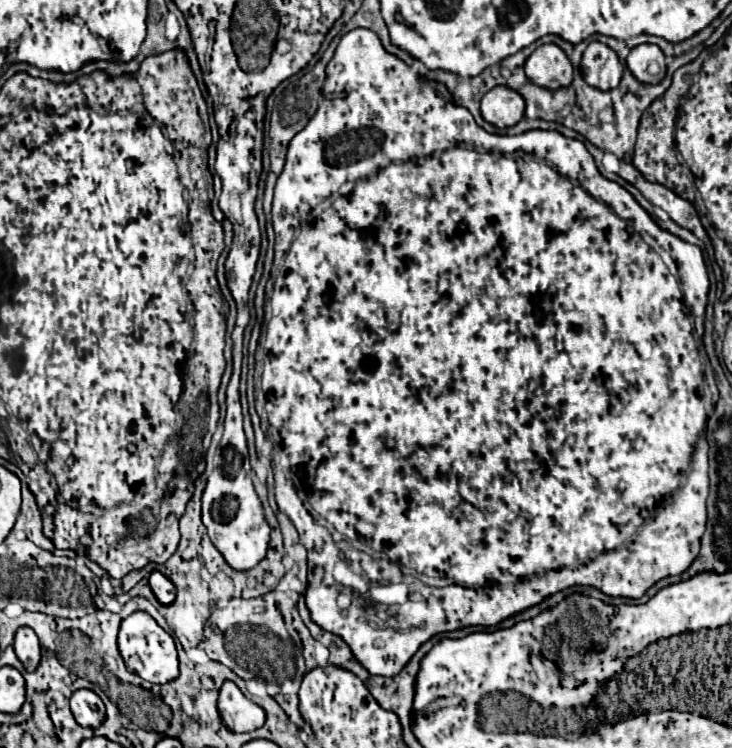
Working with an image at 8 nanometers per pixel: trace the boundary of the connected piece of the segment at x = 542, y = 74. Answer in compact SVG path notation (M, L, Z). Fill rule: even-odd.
M556 45L538 47L524 63L524 73L530 83L556 91L572 83L572 63L566 53Z

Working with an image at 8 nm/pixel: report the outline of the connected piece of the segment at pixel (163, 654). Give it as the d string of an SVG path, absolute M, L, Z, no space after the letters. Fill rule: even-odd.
M134 611L120 623L118 649L130 673L140 675L150 683L168 683L178 677L178 655L170 633L166 633L148 613Z

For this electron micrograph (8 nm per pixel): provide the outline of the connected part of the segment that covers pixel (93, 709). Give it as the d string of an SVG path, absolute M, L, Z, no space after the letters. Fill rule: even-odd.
M78 689L70 697L70 709L76 721L82 727L90 727L90 729L98 729L106 717L106 707L102 699L90 689Z

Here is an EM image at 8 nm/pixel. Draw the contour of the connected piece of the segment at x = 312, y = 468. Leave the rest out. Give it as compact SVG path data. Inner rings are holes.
M354 29L354 31L350 31L350 33L346 33L346 35L344 35L344 37L342 37L342 39L340 39L340 43L338 43L338 47L336 47L336 51L334 51L334 57L332 57L332 59L330 59L330 63L328 63L328 67L326 67L326 73L328 73L328 77L326 77L326 83L324 83L324 89L322 89L322 107L318 107L318 111L316 111L316 115L314 115L314 117L312 117L312 119L310 119L310 121L308 121L308 125L306 125L306 127L304 127L304 129L302 129L302 131L300 131L300 133L298 133L298 135L294 135L294 139L292 139L292 141L290 141L290 145L288 145L288 151L286 151L286 165L284 165L284 169L282 169L282 173L280 173L280 177L278 177L278 181L276 181L276 187L274 187L274 203L272 203L272 225L274 225L274 231L276 231L276 245L274 245L274 269L272 269L272 281L274 281L274 293L272 293L272 297L270 297L270 305L272 305L272 319L270 319L270 321L268 321L268 327L265 327L265 325L263 325L263 326L262 326L262 327L261 327L261 334L260 334L260 337L266 337L266 343L264 343L264 344L259 344L259 346L258 346L258 348L257 348L257 350L256 350L256 353L255 353L255 361L256 361L256 363L255 363L255 373L254 373L254 377L261 377L261 387L256 387L256 411L266 411L266 419L264 419L264 423L262 423L262 425L264 425L264 431L266 431L266 435L268 435L268 437L270 437L270 439L272 439L272 445L274 445L274 465L276 465L276 471L274 471L274 473L276 473L276 475L274 475L274 479L276 479L276 481L278 481L278 483L275 483L275 499L276 499L276 503L277 503L277 505L278 505L278 509L279 509L279 511L282 511L282 513L286 513L286 515L288 515L288 517L290 517L290 521L292 521L292 523L294 523L294 527L296 527L296 531L298 531L298 533L300 533L300 543L302 543L302 545L304 545L304 547L306 547L306 549L308 549L308 589L306 589L306 605L308 605L308 611L310 611L310 617L312 617L312 621L314 621L314 623L316 623L316 625L320 625L320 627L322 627L322 629L324 629L324 631L332 631L332 633L334 633L334 635L340 635L340 637L342 637L342 639L344 639L344 641L346 641L346 643L348 643L348 647L350 647L350 649L352 649L352 653L354 653L354 657L356 657L356 659L358 659L358 661L360 661L360 663L362 663L362 665L364 665L364 667L366 667L366 669L368 669L368 673L370 673L370 675L382 675L382 677L394 677L394 675L398 675L398 673L400 673L400 671L402 671L402 667L404 667L404 665L406 665L406 663L408 663L408 661L410 661L410 657L412 657L412 655L414 655L414 653L416 653L416 651L418 651L418 647L420 647L420 645L422 645L422 643L426 643L426 641L428 641L428 639L430 639L430 637L432 637L432 635L436 635L436 633L444 633L444 631L454 631L454 629L464 629L464 627L470 627L470 625L484 625L484 627L490 627L490 625L496 625L496 623L500 623L500 621L502 621L502 619L506 619L506 617L510 617L510 615L514 615L514 613L520 613L520 611L524 611L524 609L528 609L528 607L532 607L532 605L536 605L536 603L540 603L540 601L542 601L542 599L544 599L544 597L548 597L548 595L552 595L552 593L556 593L556 591L562 591L562 589L566 589L566 587L572 587L572 585L592 585L592 587L596 587L596 589L600 589L600 591L602 591L602 593L606 593L606 595L610 595L610 597L630 597L630 599L640 599L640 597L642 597L642 595L644 595L644 593L646 593L646 591L648 591L648 589L650 589L650 587L652 587L652 585L654 585L654 583L656 583L656 581L660 581L660 579L662 579L662 577L668 577L668 575L680 575L680 573L682 573L682 571L686 571L686 567L690 567L690 563L692 563L692 561L694 561L694 559L696 559L696 555L698 555L698 551L700 551L700 537L702 537L702 533L704 533L704 532L705 532L705 530L706 530L706 523L707 523L707 508L706 508L706 501L707 501L707 498L708 498L708 452L709 452L709 444L708 444L708 442L707 442L707 440L706 440L706 438L705 438L705 437L704 437L704 436L702 436L702 437L701 437L701 438L700 438L700 439L698 439L698 437L700 437L700 433L702 433L702 431L704 431L704 427L706 427L706 411L704 411L704 373L702 373L702 371L700 371L700 355L698 355L698 349L696 349L696 341L694 341L694 335L692 335L692 331L694 331L694 332L695 332L695 334L696 334L696 335L695 335L695 337L696 337L696 338L702 338L702 337L703 337L703 335L704 335L704 330L705 330L705 329L704 329L704 319L705 319L705 309L706 309L706 305L707 305L707 304L708 304L708 291L709 291L709 287L710 287L710 281L709 281L709 277L708 277L708 271L706 271L706 265L704 265L704 257L702 257L702 251L700 251L700 247L696 247L696 245L690 245L690 243L686 243L686 241L682 241L682 239L678 239L678 237L674 237L674 235L672 235L672 233L668 233L668 231L662 231L662 229L660 229L660 227L658 227L658 225L656 225L656 223L654 223L654 221L652 221L652 217L650 217L650 215L648 215L648 213L644 213L644 209L642 209L642 207L640 207L640 205L638 205L638 203L636 203L636 199L634 199L634 197L632 197L632 195L630 195L630 193L628 193L628 191L626 191L626 189L622 189L622 187L620 187L620 185L618 185L618 183L614 183L614 181L608 181L608 179L606 179L606 177L602 177L602 175L600 175L600 171L598 171L598 167L596 167L596 163L594 163L594 159L592 159L592 155L590 155L590 153L588 153L588 149L586 149L586 147L584 147L584 143L582 143L582 141L576 141L576 139L568 139L568 137L564 137L564 135L560 135L560 133L558 133L558 131L538 131L538 129L536 129L536 131L526 131L526 133L520 133L520 135L514 135L514 137L510 137L510 135L490 135L490 133L486 133L486 131L484 131L484 129L480 129L480 127L478 127L478 125L476 125L476 121L474 121L474 117L472 117L472 115L470 115L470 111L466 111L466 109L464 109L464 107L458 107L458 105L456 105L456 103L454 103L454 101L452 101L452 99L450 99L450 93L448 93L448 91L446 91L446 87L442 87L442 83L434 83L434 81L426 81L426 79L422 79L422 77L418 77L418 75L416 75L416 73L414 73L414 71L412 71L412 69L410 69L410 67L408 67L408 65L404 65L404 63L402 63L402 61L400 61L400 59L396 59L396 57L394 57L394 55L390 55L390 53L386 53L386 51L384 51L384 47L382 47L382 43L380 43L380 39L378 39L378 35L376 35L376 33L374 33L374 31L370 31L370 29ZM344 183L354 183L354 189L352 189L352 191L350 191L350 193L348 193L348 195L340 195L340 193L338 193L338 189L340 189L340 187L342 187L342 185L344 185ZM638 229L640 229L640 231L646 231L646 233L648 233L648 235L650 235L650 237L652 237L652 239L654 239L654 241L656 241L656 243L658 243L658 244L659 244L659 245L660 245L660 247L662 247L662 248L664 248L664 249L665 249L665 250L668 250L668 251L669 251L669 252L672 252L672 257L674 257L674 258L672 258L672 259L673 259L673 260L668 260L668 264L665 264L665 265L664 265L664 263L662 263L662 259L660 259L660 255L658 255L658 253L656 253L656 251L654 251L654 249L652 249L652 247L650 247L650 245L648 245L648 243L644 243L644 239L642 239L642 237L640 237L640 231L638 231ZM692 316L693 316L693 317L695 317L695 321L694 321L694 323L692 323L692 327L690 327L690 319L692 319ZM304 501L308 501L308 503L310 503L310 505L312 505L312 509L314 509L314 511L318 511L318 513L320 513L320 515L322 515L322 517L324 517L324 519L326 519L326 521L328 521L328 523L332 523L332 525L334 525L334 527L336 527L336 529L338 529L338 531L342 531L342 533L346 533L346 537L348 537L348 539L360 539L360 541L364 541L364 543L366 543L366 545L370 545L370 547L372 547L372 549L374 549L374 551L380 551L380 553L386 553L386 557L388 557L388 559L390 559L390 561L389 561L389 560L386 560L386 559L380 559L380 560L375 560L375 559L373 559L373 558L372 558L372 557L371 557L371 556L370 556L370 555L368 555L368 554L365 554L365 553L362 553L362 555L365 555L365 560L364 560L364 558L363 558L363 561L364 561L364 562L363 562L363 563L364 563L364 565L363 565L363 567L362 567L362 571L363 571L363 572L362 572L362 574L356 574L356 573L355 573L355 572L353 572L353 571L352 571L352 569L351 569L351 568L352 568L352 567L350 567L350 569L349 569L349 570L350 570L350 572L351 572L351 573L337 573L337 563L336 563L336 564L335 564L335 566L334 566L334 559L330 559L330 561L328 561L328 559L324 559L324 551L326 551L326 555L328 555L328 557L334 557L334 555L335 555L335 554L336 554L336 543L335 543L335 541L334 541L334 539L332 539L332 535L330 535L330 533L328 533L328 531L326 531L326 527L322 527L322 525L316 525L316 523L314 523L314 521L312 521L312 517L310 517L310 513L308 513L308 509L306 509L306 505L304 505ZM397 563L402 563L402 565L406 565L406 567L410 567L410 569L414 569L414 571L418 571L418 573L424 573L424 575L432 575L432 577L446 577L446 579L450 579L450 581L454 581L454 583L452 583L452 585L448 585L448 587L442 587L442 589L434 589L434 587L428 587L428 585L425 585L425 584L423 584L423 583L422 583L422 582L421 582L421 581L420 581L420 580L419 580L419 579L417 579L417 578L416 578L416 577L414 577L414 576L412 576L412 575L403 575L403 574L402 574L402 572L401 572L401 570L400 570L400 567L399 567L399 564L397 564ZM382 580L384 580L384 581L387 581L387 582L388 582L388 585L387 585L387 586L386 586L386 587L371 587L371 586L372 586L372 585L373 585L373 584L374 584L374 583L379 583L379 582L380 582L380 581L382 581ZM338 583L339 583L339 584L341 584L341 585L343 585L343 586L345 586L345 587L349 587L349 588L351 588L351 589L352 589L352 588L353 588L353 589L352 589L352 590L353 590L353 591L356 591L356 592L357 592L357 591L358 591L358 592L359 592L359 593L360 593L360 594L363 594L363 595L364 595L364 596L366 596L366 594L367 594L367 596L369 596L369 599L370 599L370 600L371 600L371 603L372 603L372 604L387 604L387 605L388 605L388 606L392 606L392 605L397 605L397 604L399 604L399 605L402 605L402 604L404 604L404 603L406 603L406 602L407 602L407 601L409 601L409 600L412 600L412 599L413 599L413 597L414 597L414 596L410 596L410 595L411 595L411 594L412 594L412 593L416 593L416 592L419 592L419 596L416 596L416 598L417 598L417 599L416 599L416 598L414 598L414 599L415 599L415 600L416 600L416 601L417 601L417 603L406 603L406 607L404 607L404 623L400 623L400 627L394 627L394 629L392 629L392 627L390 627L390 629L388 629L388 627L372 627L372 625L368 625L368 623L366 623L366 621L360 621L360 619L354 619L354 617L352 617L352 615L342 615L342 611L340 611L340 609L338 609L338 605L336 605L336 595L338 595Z

